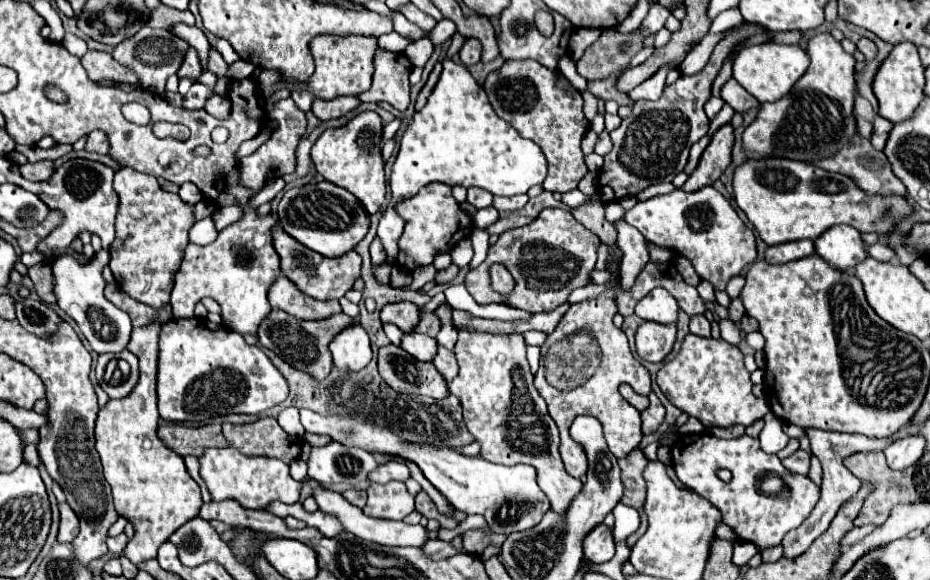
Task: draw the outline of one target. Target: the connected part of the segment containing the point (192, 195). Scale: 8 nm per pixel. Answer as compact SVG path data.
M185 183L185 185L179 189L179 197L181 197L181 201L187 203L187 205L197 205L199 201L203 201L199 189L193 187L191 183Z

